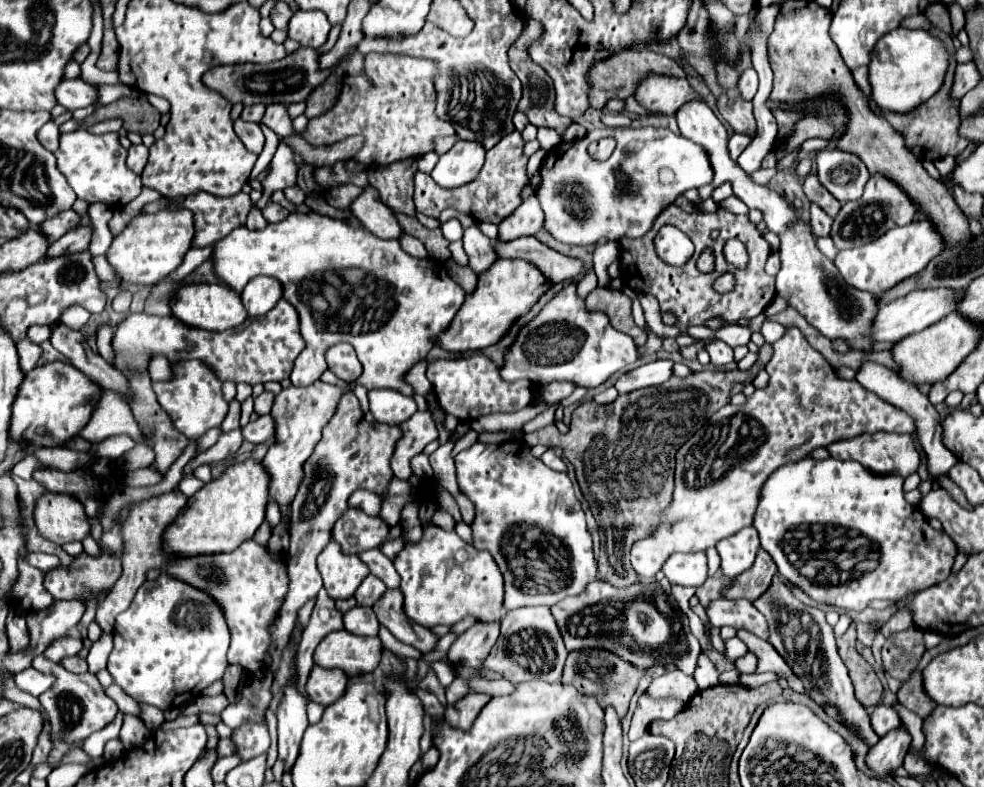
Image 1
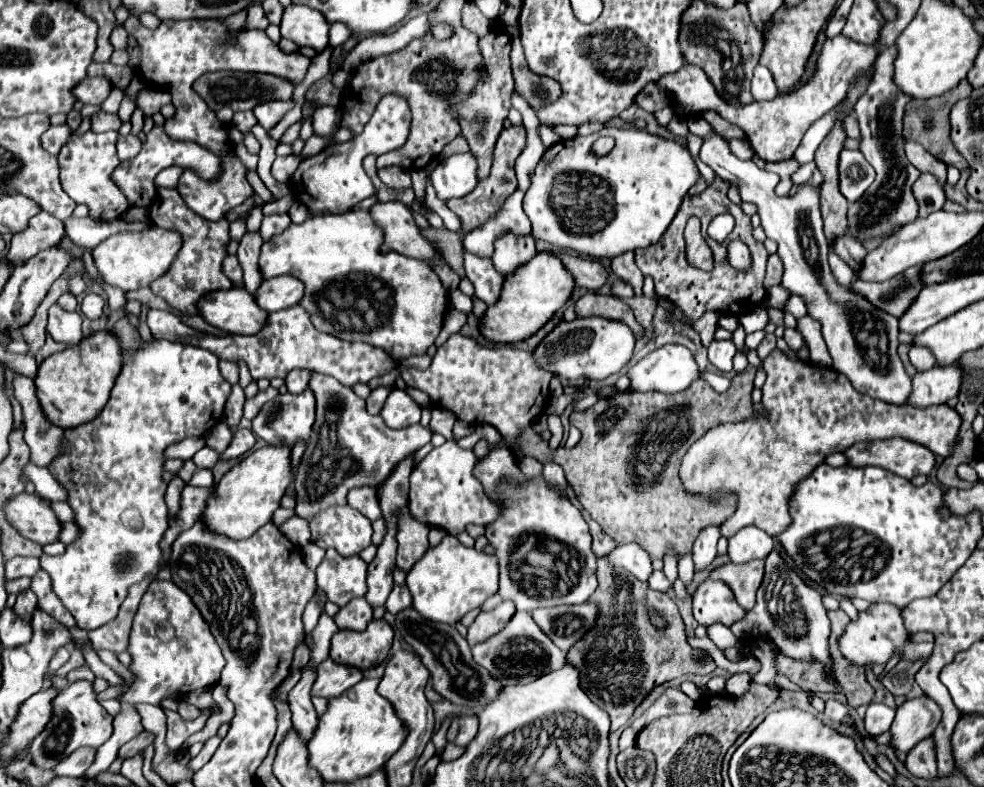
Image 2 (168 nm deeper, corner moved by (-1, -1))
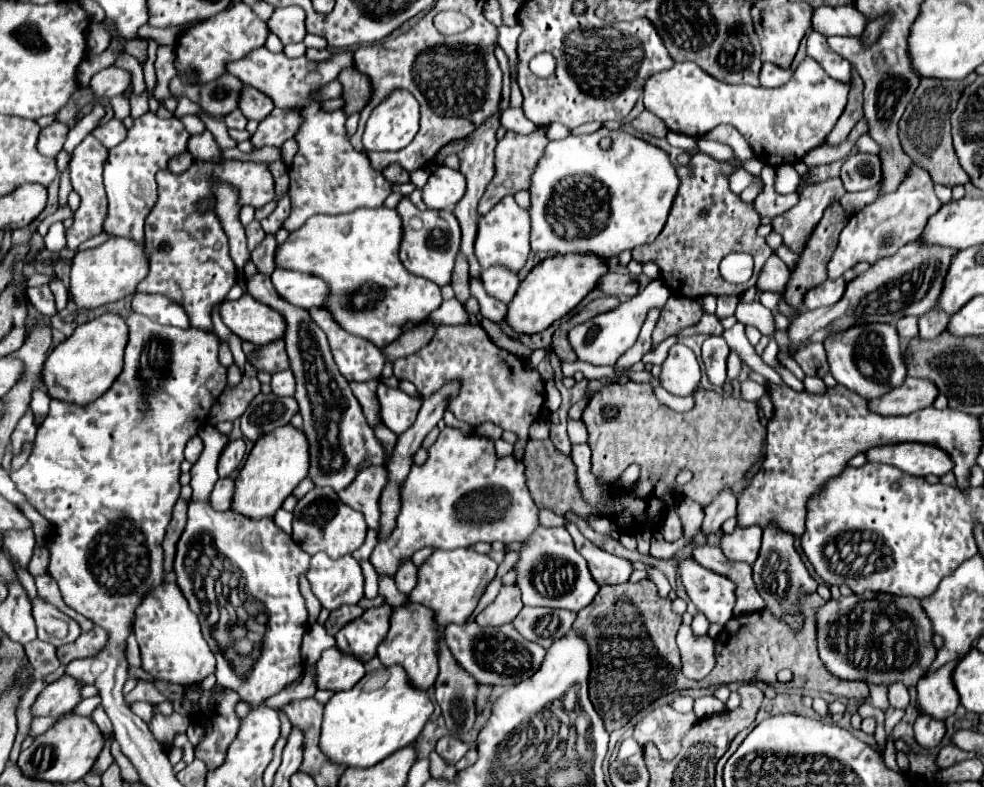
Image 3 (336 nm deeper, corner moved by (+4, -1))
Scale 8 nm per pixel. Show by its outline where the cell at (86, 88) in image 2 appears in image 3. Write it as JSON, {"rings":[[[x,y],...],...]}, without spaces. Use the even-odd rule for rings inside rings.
{"rings":[[[114,66],[94,74],[94,78],[90,78],[90,84],[88,84],[88,88],[94,92],[96,98],[118,96],[128,86],[130,86],[130,74],[120,68],[114,68]]]}

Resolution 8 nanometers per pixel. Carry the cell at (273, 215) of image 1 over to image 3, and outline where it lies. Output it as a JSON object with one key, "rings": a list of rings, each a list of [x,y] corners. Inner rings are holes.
{"rings":[[[266,234],[264,240],[252,250],[252,262],[262,274],[272,274],[274,272],[274,252],[276,252],[276,236]]]}

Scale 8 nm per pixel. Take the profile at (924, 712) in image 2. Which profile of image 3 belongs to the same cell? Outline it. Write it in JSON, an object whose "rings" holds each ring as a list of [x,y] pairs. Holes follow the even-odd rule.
{"rings":[[[950,662],[922,678],[916,686],[918,714],[932,714],[932,718],[946,720],[958,708],[958,694],[952,684],[952,670],[956,662]]]}

